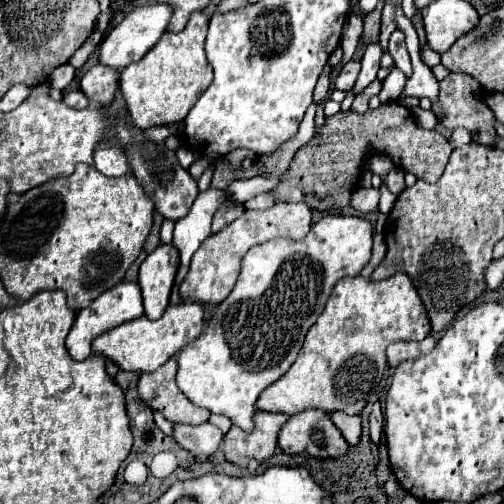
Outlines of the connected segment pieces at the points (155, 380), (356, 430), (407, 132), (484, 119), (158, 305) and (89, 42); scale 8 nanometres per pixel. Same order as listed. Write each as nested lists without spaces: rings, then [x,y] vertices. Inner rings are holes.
[[[171,357],[153,373],[143,373],[137,385],[139,399],[149,405],[153,411],[163,413],[171,423],[199,425],[209,419],[209,411],[201,409],[175,387],[177,359]]]
[[[331,411],[331,421],[337,425],[337,429],[343,433],[349,445],[357,445],[361,435],[361,417],[359,415],[347,415],[343,411]]]
[[[391,101],[375,111],[363,115],[355,111],[339,111],[333,117],[325,117],[325,125],[317,135],[297,149],[289,169],[281,175],[279,185],[273,189],[275,201],[303,201],[311,209],[329,211],[349,205],[351,193],[359,187],[361,167],[373,155],[391,155],[395,165],[413,173],[417,179],[437,183],[451,155],[449,141],[437,131],[419,129],[407,107]]]
[[[450,73],[439,82],[437,105],[443,109],[443,115],[437,115],[439,125],[443,125],[445,129],[451,129],[451,131],[455,131],[457,127],[465,127],[471,133],[471,141],[481,143],[485,147],[493,147],[495,137],[497,137],[495,115],[489,109],[489,105],[485,103],[485,91],[473,77],[463,75],[463,73]]]
[[[159,245],[139,267],[139,285],[149,319],[159,319],[167,305],[179,269],[179,255],[173,245]]]
[[[95,30],[91,36],[81,45],[81,47],[70,58],[69,63],[76,69],[81,68],[89,56],[94,52],[97,45],[103,40],[105,33]]]

